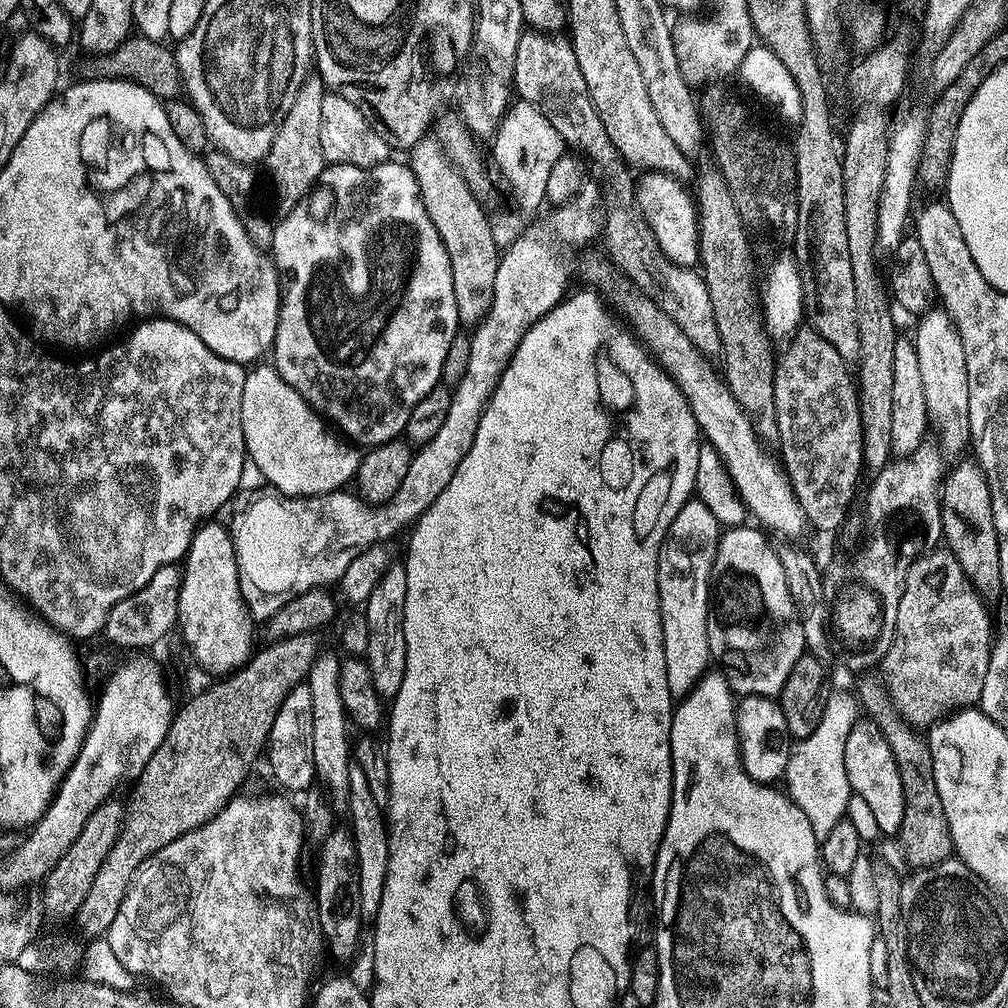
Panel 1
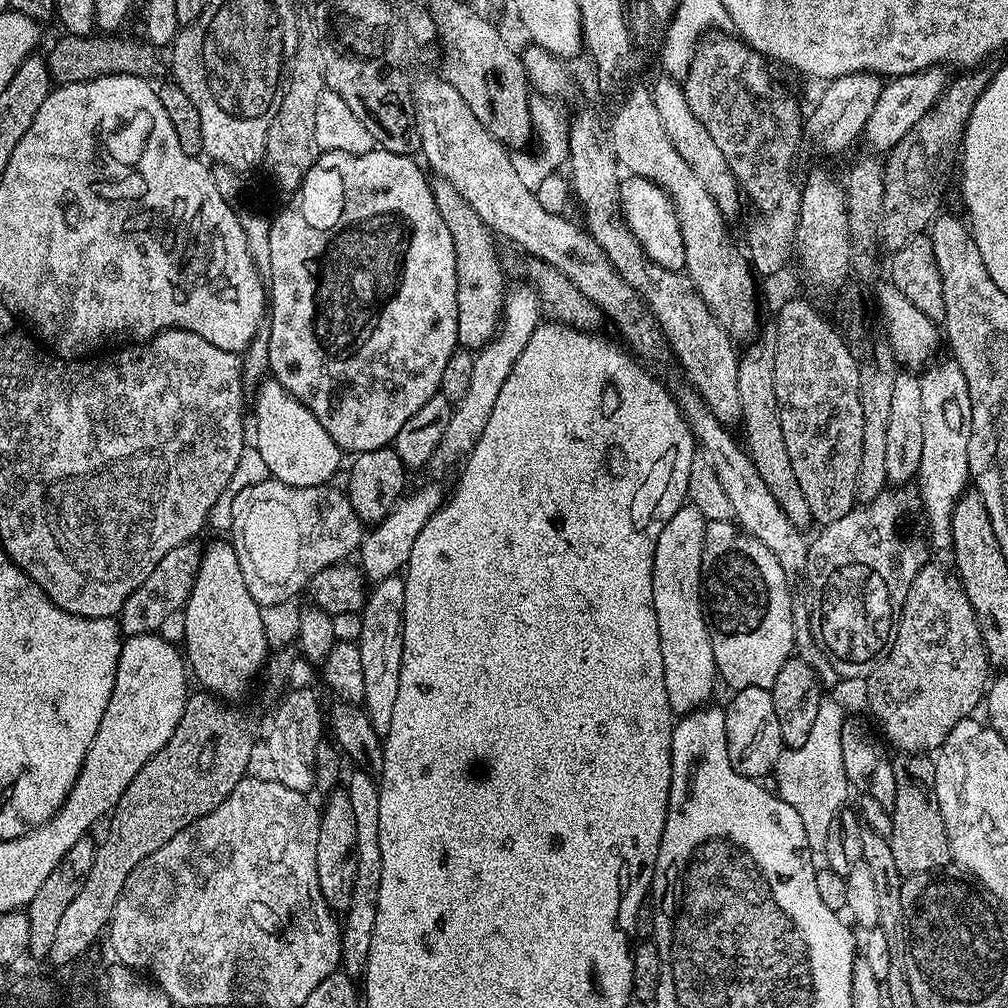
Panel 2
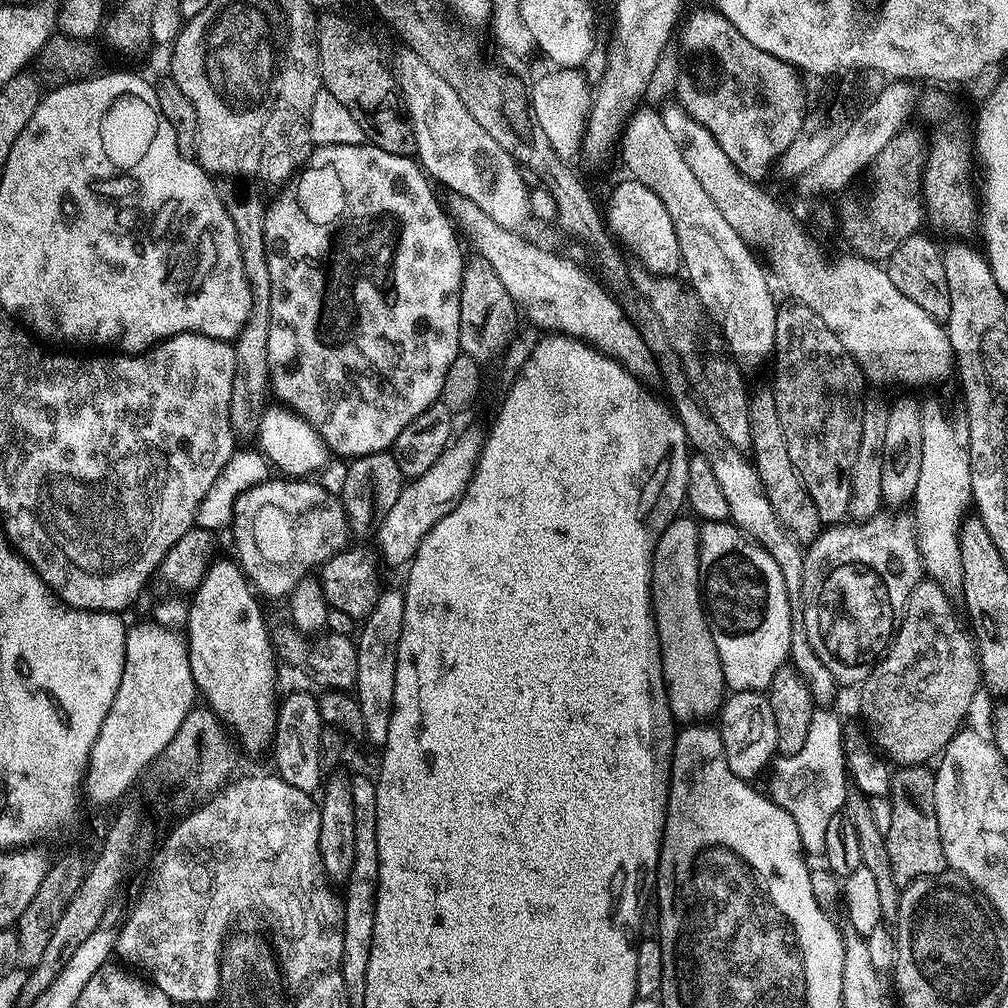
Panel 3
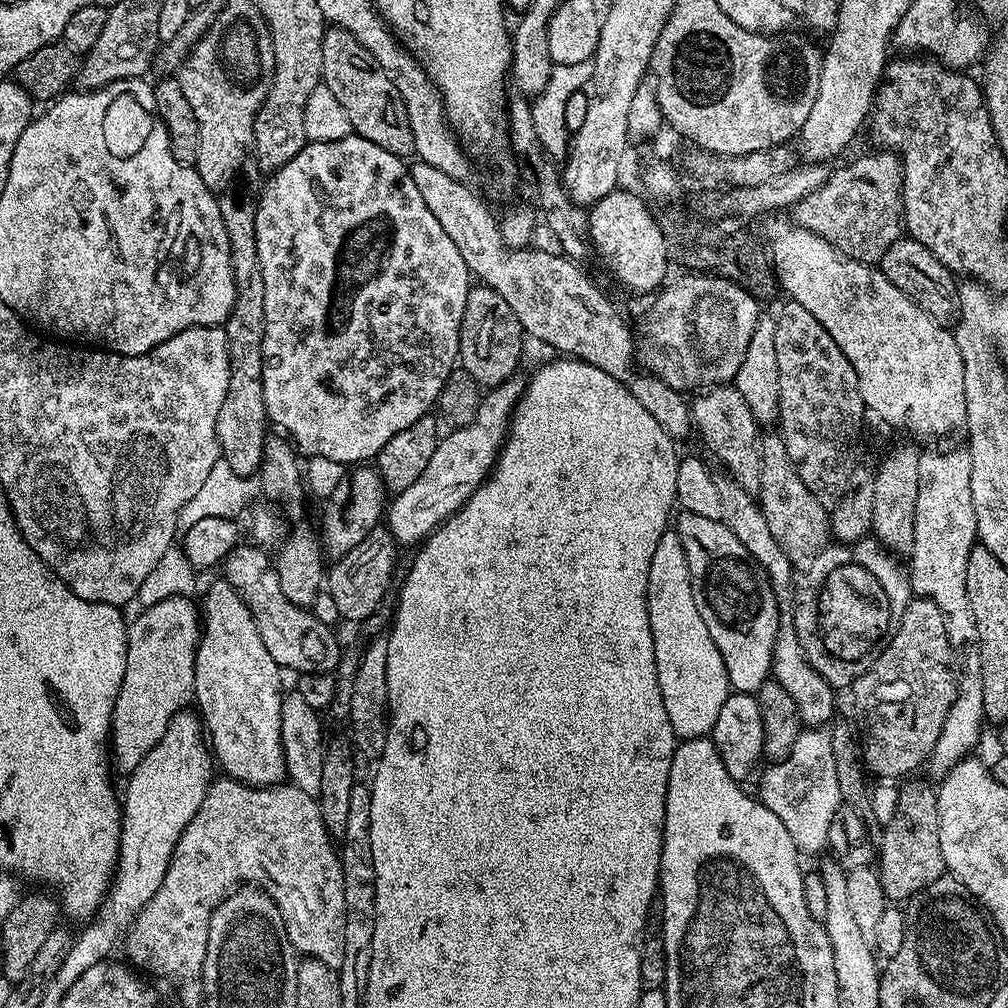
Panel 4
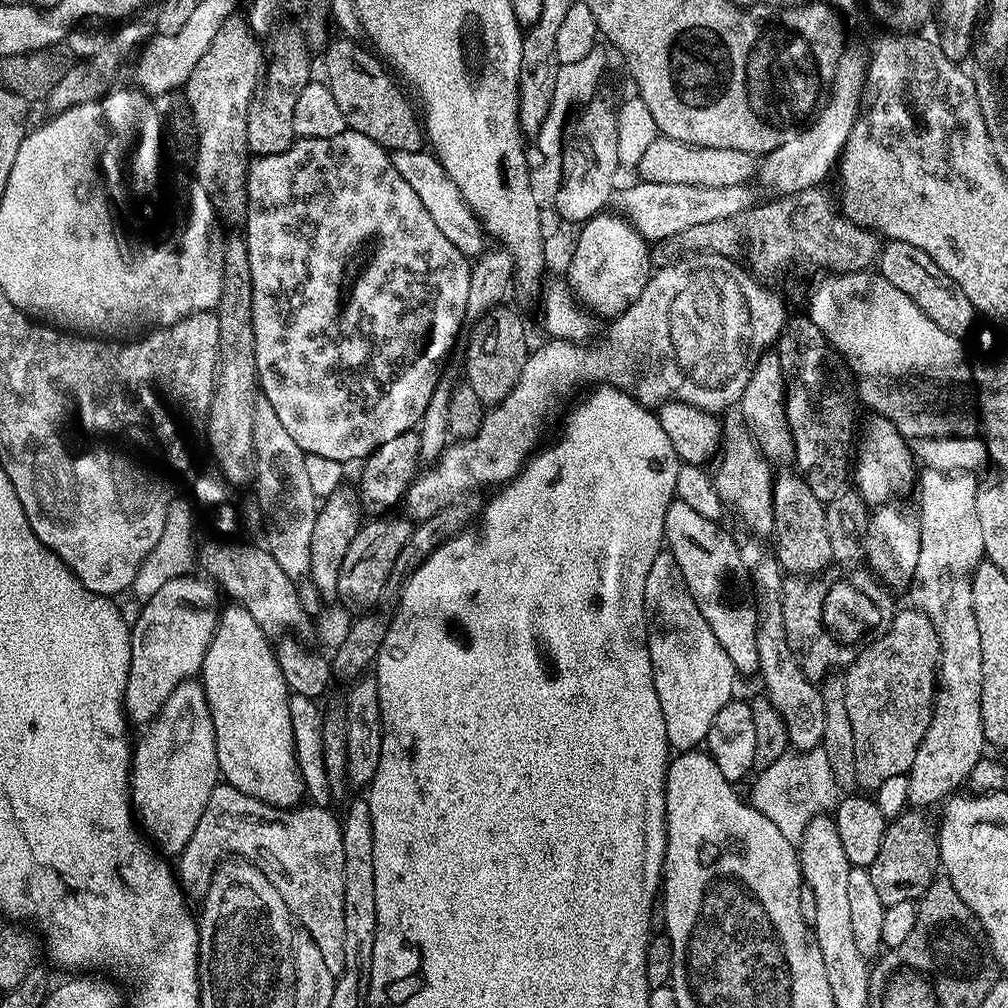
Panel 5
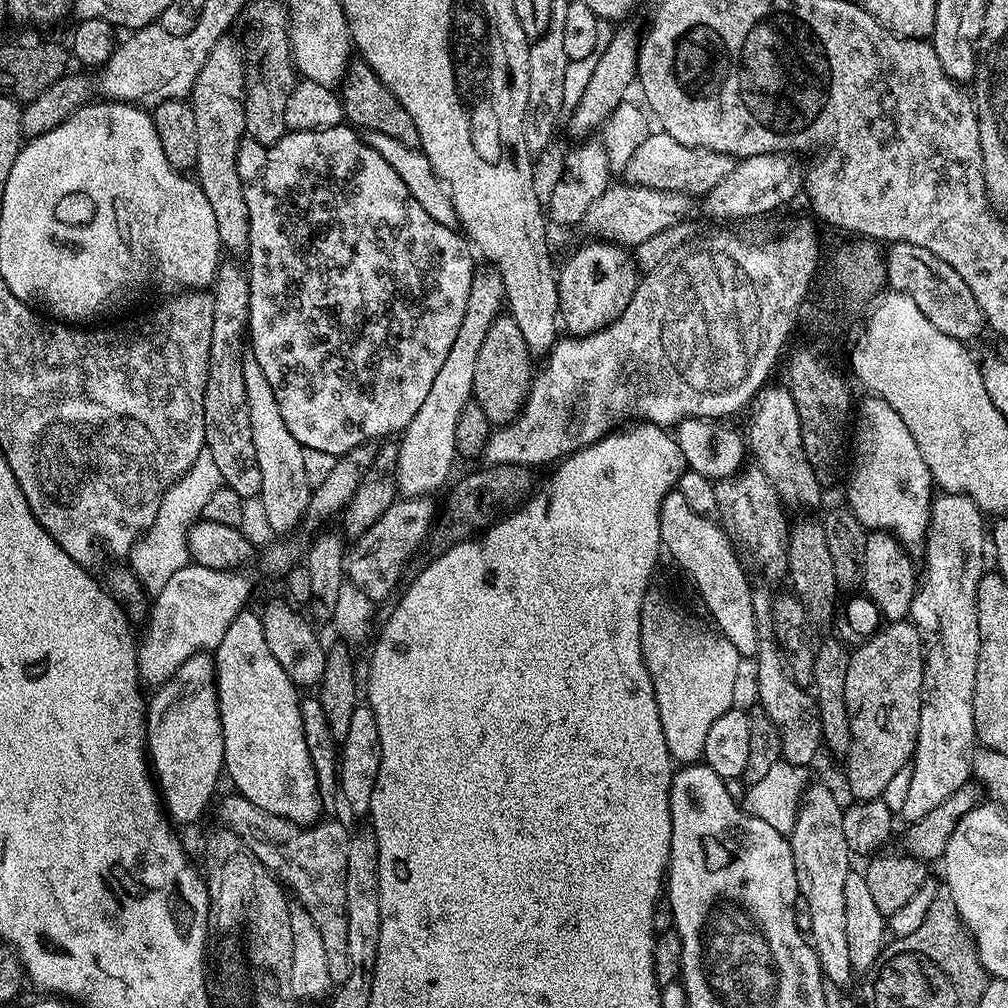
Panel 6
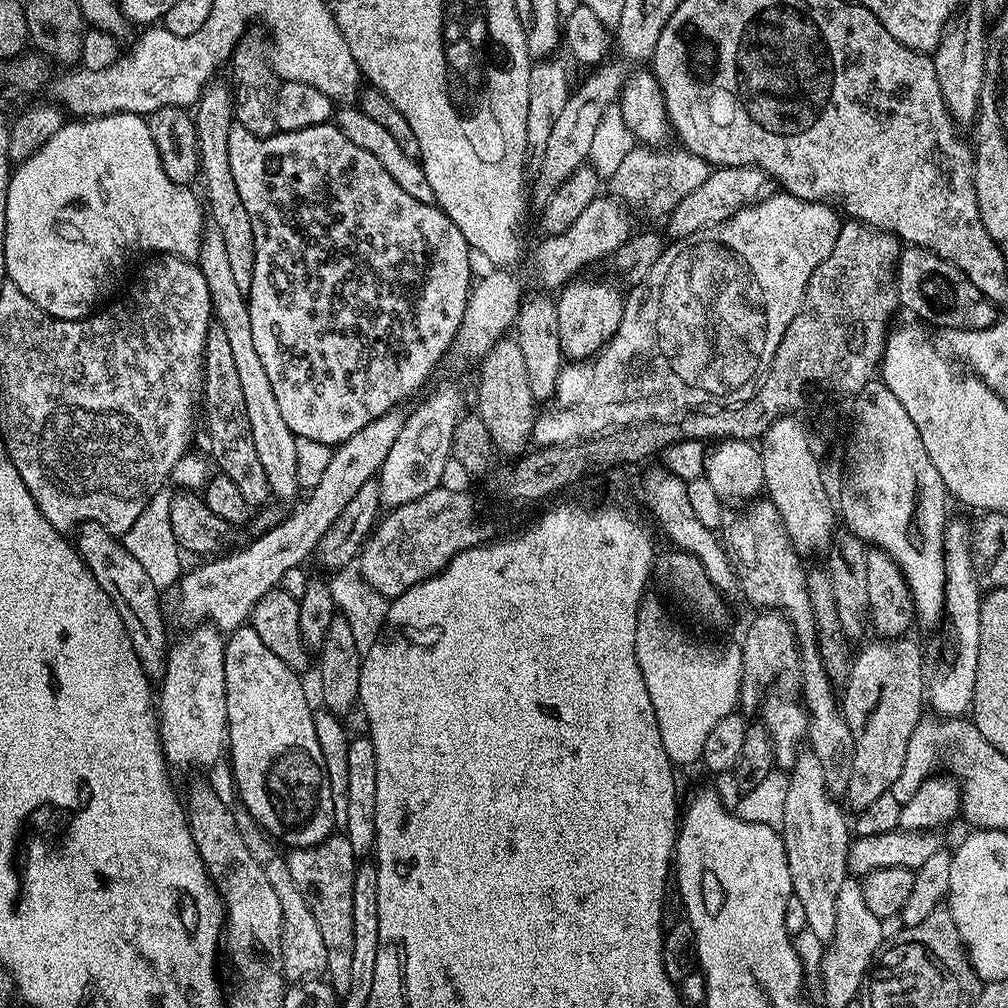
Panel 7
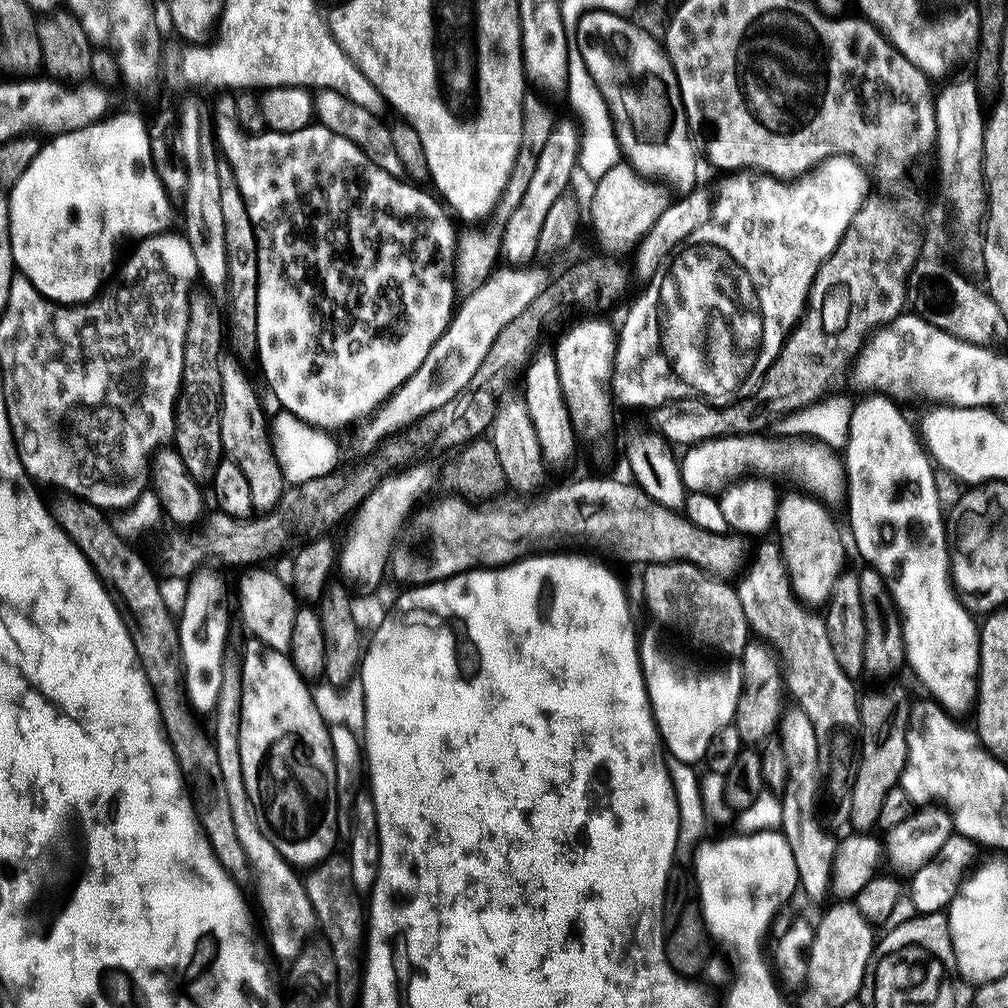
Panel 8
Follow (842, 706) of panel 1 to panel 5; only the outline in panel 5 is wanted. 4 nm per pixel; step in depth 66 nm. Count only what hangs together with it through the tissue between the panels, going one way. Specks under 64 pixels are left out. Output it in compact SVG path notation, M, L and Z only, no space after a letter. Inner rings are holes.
M821 747L812 748L808 752L789 751L787 756L778 758L774 766L759 769L755 776L756 781L752 784L752 796L750 795L752 807L770 818L770 822L778 826L782 838L786 838L786 842L793 846L799 845L806 826L810 826L813 818L827 813L838 796L829 759Z

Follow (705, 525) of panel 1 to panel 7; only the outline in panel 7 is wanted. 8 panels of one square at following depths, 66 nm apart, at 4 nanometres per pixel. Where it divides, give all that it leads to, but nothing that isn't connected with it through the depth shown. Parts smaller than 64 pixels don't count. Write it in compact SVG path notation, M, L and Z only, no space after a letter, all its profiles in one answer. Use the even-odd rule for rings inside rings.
M645 594L640 598L636 625L634 626L634 654L638 662L638 670L642 670L642 678L646 682L646 690L650 694L650 702L654 706L654 714L658 718L658 730L662 734L662 746L666 746L666 754L673 765L692 764L704 755L706 738L714 725L722 722L722 718L737 711L736 699L742 691L743 650L739 643L703 644L695 640L674 617L668 608L656 596Z

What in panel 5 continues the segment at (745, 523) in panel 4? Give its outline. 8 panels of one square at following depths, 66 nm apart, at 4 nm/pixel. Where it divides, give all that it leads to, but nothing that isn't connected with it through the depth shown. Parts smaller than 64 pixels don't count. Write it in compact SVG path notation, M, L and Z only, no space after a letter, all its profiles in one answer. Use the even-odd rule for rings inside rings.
M751 534L739 537L740 553L742 554L742 566L746 566L748 579L752 581L752 593L756 595L756 613L758 614L758 662L760 663L759 679L764 679L763 691L778 710L782 722L786 722L786 734L789 745L797 752L808 752L812 748L821 747L823 738L823 694L813 681L806 678L806 674L798 666L796 656L791 653L787 645L786 629L782 618L782 600L786 593L783 590L785 573L780 563L776 561L776 553L771 547L768 548L763 539Z

